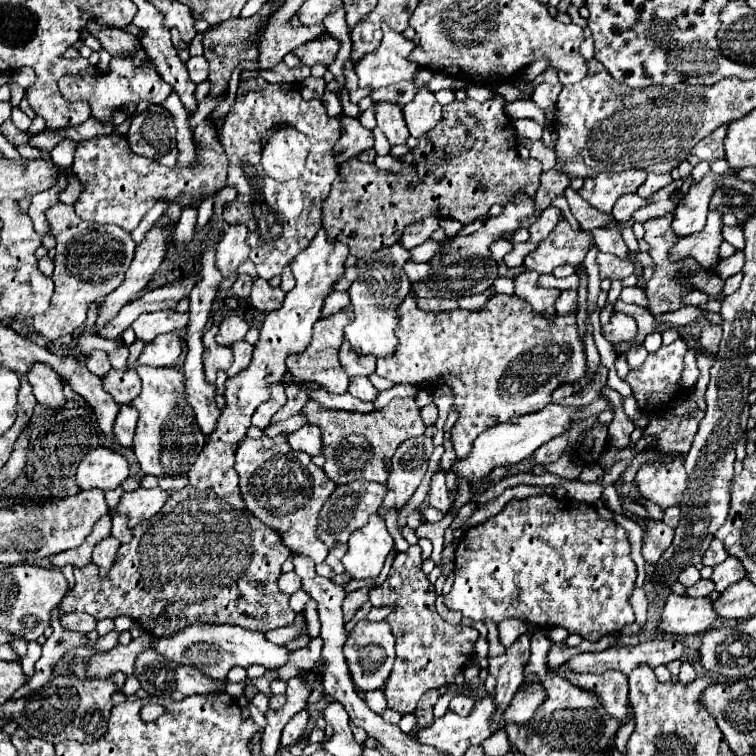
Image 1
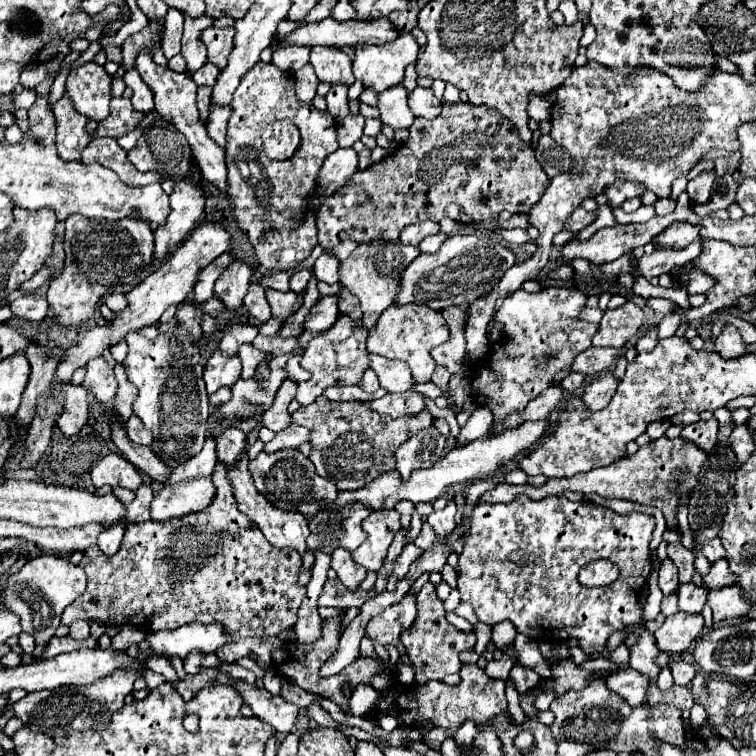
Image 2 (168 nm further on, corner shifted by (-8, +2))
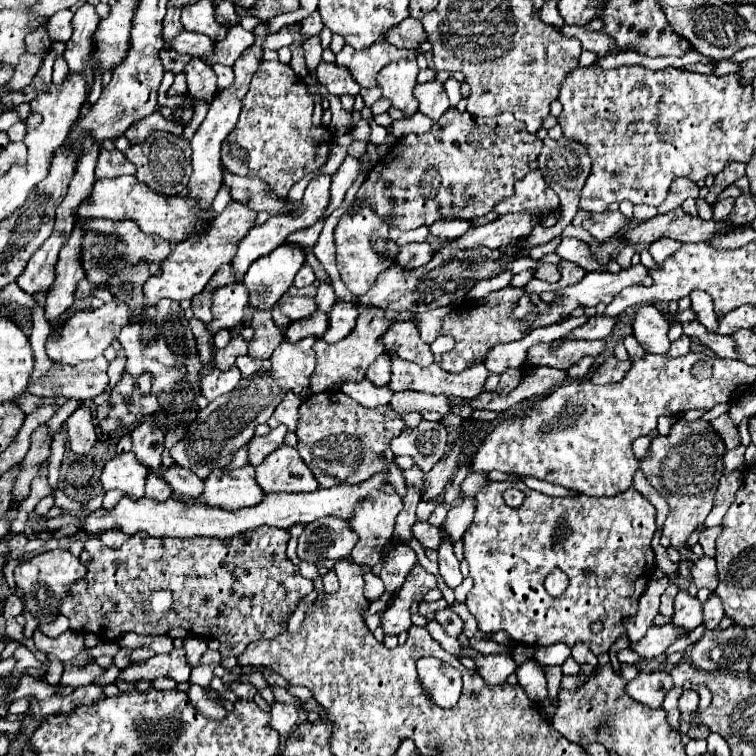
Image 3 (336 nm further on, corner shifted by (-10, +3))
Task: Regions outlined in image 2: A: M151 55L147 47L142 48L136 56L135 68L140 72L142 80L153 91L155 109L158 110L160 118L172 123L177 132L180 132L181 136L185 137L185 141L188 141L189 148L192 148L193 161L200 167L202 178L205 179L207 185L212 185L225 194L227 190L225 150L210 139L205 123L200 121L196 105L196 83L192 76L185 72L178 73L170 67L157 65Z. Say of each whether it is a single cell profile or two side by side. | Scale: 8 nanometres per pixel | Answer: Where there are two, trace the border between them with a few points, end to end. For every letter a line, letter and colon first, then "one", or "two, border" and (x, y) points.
A: one

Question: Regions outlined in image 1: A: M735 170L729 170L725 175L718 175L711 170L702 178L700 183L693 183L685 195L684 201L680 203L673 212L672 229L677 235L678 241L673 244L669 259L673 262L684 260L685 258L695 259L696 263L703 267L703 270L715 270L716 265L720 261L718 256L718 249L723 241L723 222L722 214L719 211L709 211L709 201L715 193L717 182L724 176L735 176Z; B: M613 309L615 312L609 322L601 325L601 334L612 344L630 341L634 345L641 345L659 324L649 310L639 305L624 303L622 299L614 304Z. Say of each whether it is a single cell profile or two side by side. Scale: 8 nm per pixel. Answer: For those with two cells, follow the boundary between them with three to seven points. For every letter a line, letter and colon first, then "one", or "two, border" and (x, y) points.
A: two, border (709, 211), (706, 215), (705, 224), (698, 232), (679, 238)
B: two, border (615, 312), (625, 312), (635, 321), (636, 334), (631, 341)

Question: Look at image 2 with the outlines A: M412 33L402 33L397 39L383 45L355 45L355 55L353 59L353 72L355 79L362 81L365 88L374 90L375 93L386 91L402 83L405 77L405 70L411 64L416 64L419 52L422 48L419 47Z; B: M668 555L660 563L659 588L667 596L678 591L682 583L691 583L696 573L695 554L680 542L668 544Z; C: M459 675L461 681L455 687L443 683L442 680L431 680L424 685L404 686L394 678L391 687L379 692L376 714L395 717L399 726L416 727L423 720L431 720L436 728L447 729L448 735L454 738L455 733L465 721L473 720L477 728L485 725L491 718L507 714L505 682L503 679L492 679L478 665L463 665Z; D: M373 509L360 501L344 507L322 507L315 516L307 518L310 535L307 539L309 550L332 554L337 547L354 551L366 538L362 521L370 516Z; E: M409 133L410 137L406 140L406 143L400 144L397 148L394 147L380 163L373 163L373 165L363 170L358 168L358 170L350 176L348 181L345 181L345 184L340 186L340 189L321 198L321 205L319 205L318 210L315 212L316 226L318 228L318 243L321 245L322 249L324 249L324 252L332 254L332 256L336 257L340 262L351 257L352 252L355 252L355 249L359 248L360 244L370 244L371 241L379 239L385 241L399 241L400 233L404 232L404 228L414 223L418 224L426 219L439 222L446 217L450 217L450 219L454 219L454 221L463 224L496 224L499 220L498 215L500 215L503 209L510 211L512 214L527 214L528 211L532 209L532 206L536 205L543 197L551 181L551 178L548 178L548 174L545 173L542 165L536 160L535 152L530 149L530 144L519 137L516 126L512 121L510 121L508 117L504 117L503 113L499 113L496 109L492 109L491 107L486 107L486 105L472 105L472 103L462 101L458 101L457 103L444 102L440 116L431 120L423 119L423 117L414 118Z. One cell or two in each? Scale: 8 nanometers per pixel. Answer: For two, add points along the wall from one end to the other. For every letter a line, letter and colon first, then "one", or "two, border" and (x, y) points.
A: one
B: two, border (667, 557), (671, 559), (676, 567), (680, 583)
C: one
D: one
E: one

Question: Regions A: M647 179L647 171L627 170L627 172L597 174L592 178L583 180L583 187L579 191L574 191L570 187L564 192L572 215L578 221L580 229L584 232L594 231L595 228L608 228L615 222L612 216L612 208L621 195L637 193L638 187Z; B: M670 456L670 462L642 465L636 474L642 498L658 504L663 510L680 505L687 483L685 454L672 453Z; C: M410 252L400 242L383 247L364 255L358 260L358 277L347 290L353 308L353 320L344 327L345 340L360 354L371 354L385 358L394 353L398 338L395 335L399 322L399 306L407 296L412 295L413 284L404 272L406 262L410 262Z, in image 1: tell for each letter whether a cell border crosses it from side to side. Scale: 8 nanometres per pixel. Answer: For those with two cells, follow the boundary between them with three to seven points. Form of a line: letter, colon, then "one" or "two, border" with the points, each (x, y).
A: two, border (576, 192), (591, 206), (604, 213), (610, 213)
B: one
C: one

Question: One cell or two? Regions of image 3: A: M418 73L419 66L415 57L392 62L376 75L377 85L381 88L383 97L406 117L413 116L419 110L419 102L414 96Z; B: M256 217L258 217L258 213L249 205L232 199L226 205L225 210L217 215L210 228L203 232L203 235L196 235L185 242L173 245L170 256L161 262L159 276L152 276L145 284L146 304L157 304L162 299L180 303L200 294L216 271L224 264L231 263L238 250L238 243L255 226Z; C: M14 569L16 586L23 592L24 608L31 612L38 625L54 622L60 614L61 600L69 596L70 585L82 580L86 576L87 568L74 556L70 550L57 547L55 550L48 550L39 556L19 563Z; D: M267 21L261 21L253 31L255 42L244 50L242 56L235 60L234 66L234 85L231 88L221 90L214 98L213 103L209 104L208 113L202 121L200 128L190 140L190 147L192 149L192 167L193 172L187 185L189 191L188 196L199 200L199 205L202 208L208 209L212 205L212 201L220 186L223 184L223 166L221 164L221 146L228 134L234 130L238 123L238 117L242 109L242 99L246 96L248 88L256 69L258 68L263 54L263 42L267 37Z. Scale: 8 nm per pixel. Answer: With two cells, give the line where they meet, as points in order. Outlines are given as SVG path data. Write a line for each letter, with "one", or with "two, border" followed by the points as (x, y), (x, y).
A: one
B: one
C: one
D: one

